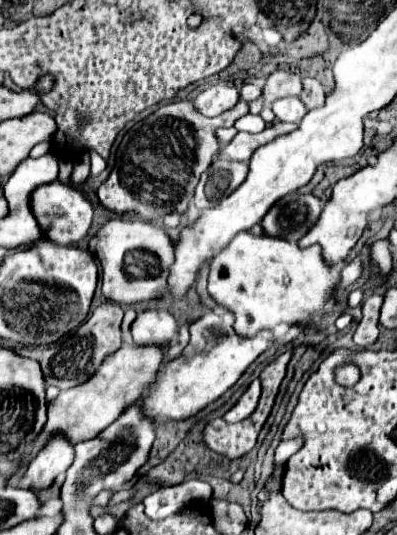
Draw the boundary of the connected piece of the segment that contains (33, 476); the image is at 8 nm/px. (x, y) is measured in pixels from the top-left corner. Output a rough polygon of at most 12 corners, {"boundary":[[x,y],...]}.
{"boundary":[[61,436],[31,460],[25,482],[43,490],[73,464]]}

